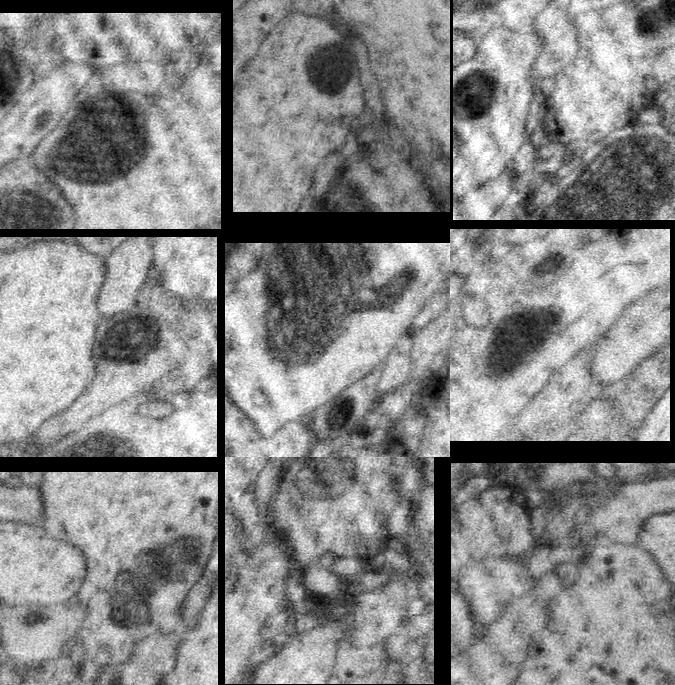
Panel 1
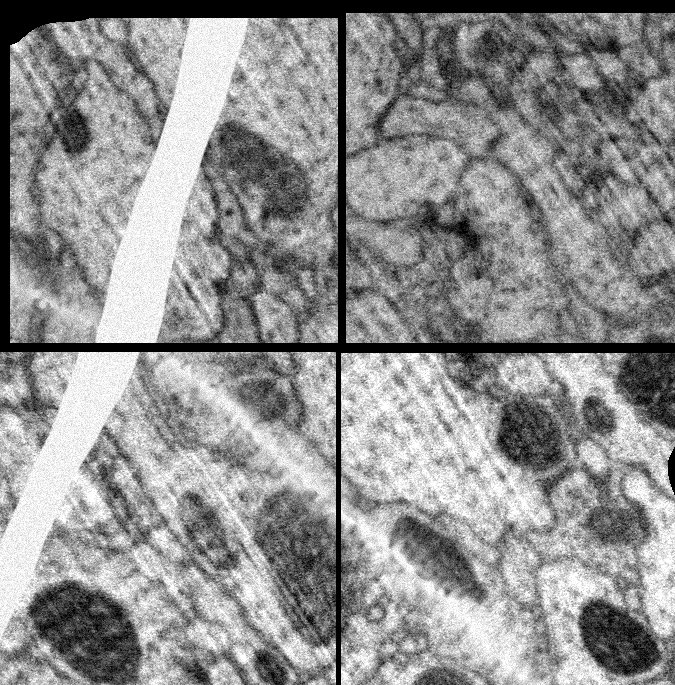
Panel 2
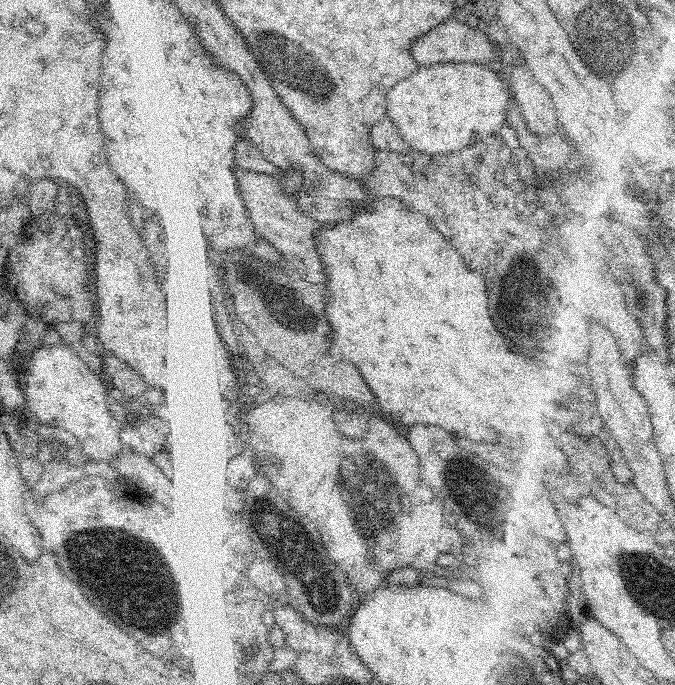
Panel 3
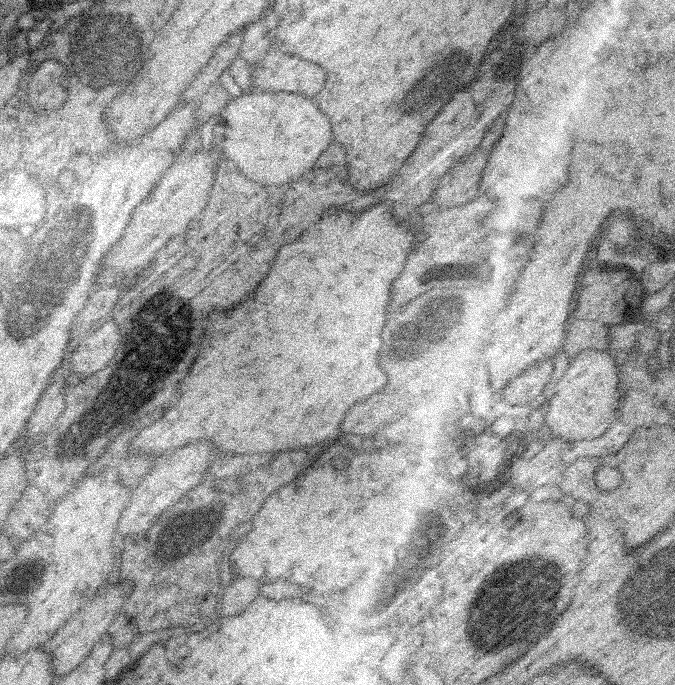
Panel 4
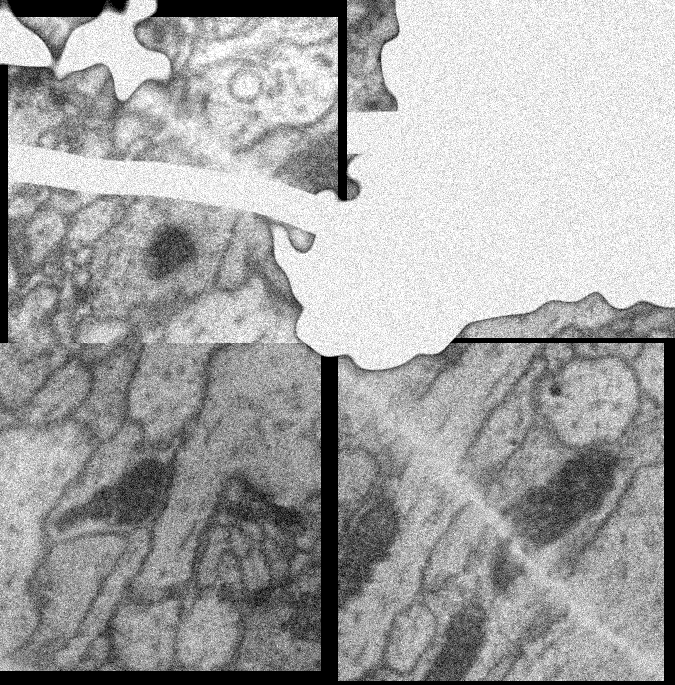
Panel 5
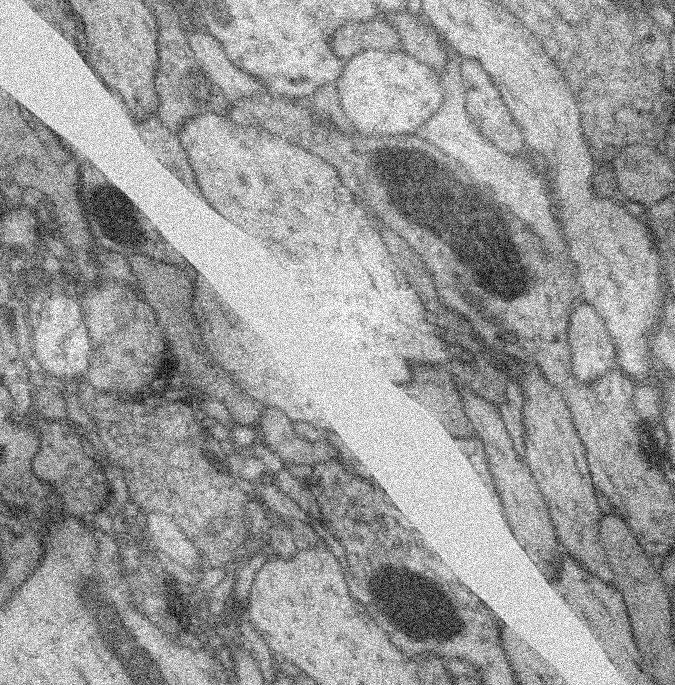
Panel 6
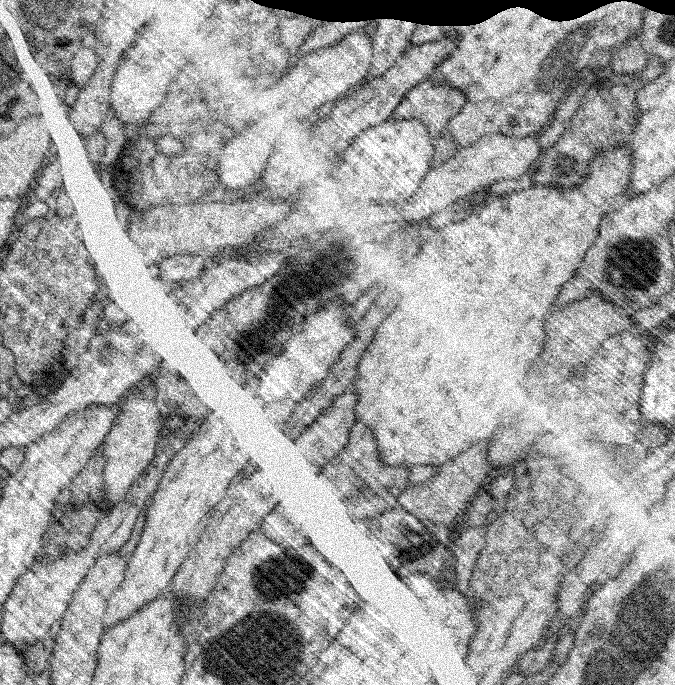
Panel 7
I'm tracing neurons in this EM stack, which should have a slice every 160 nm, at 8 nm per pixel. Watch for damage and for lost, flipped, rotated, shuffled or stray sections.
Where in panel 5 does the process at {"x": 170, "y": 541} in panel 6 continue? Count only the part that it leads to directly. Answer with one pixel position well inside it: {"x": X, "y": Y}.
{"x": 91, "y": 223}

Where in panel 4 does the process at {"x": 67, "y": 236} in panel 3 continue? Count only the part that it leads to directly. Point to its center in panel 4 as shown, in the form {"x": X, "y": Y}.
{"x": 611, "y": 294}

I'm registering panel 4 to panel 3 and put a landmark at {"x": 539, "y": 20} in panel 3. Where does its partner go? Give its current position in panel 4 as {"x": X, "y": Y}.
{"x": 171, "y": 44}

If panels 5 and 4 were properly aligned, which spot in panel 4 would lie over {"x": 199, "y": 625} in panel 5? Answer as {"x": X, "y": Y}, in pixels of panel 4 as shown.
{"x": 586, "y": 363}

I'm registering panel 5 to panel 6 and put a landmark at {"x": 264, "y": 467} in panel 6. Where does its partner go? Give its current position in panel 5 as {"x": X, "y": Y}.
{"x": 38, "y": 77}

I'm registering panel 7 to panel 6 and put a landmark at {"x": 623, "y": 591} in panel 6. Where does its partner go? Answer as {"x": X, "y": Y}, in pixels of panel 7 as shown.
{"x": 75, "y": 664}

